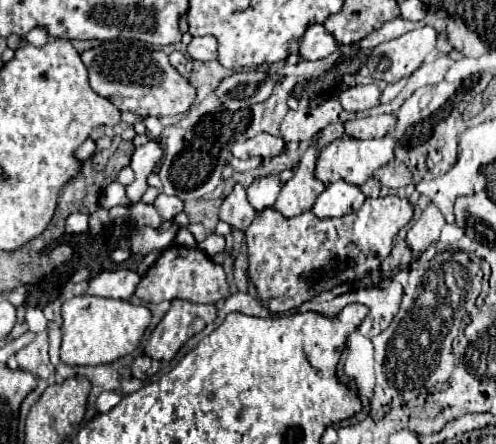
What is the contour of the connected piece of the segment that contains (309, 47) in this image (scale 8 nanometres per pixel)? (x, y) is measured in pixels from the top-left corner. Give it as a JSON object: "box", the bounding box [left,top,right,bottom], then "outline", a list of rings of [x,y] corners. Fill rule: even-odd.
{"box":[299,25,339,61],"outline":[[[311,25],[303,35],[303,43],[299,45],[299,55],[309,61],[325,59],[333,51],[337,51],[337,47],[339,45],[335,37],[323,25]]]}

